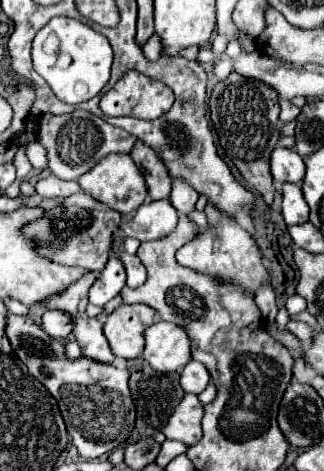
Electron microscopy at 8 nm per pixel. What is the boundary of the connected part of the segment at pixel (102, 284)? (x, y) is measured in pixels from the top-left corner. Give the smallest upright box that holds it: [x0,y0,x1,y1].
[89,255,125,307]

